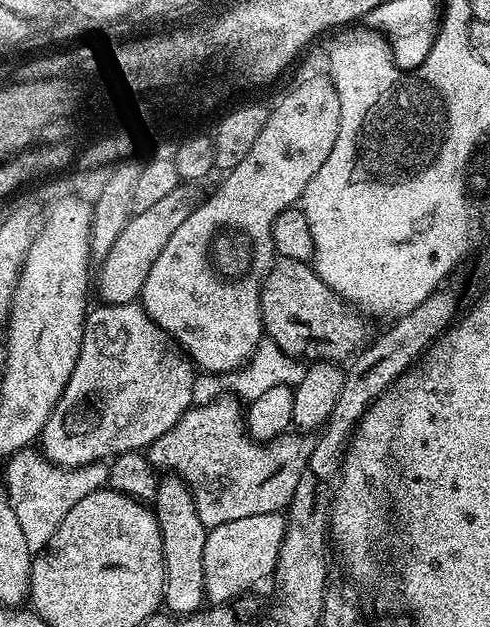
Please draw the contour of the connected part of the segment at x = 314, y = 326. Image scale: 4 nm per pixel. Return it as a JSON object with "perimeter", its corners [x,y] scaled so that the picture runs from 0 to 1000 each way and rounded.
{"perimeter":[[[565,410],[557,427],[539,440],[533,453],[533,515],[547,542],[561,545],[590,569],[620,573],[624,577],[702,577],[702,569],[718,571],[731,561],[737,544],[737,515],[722,498],[676,464],[639,431],[631,416]]]}

